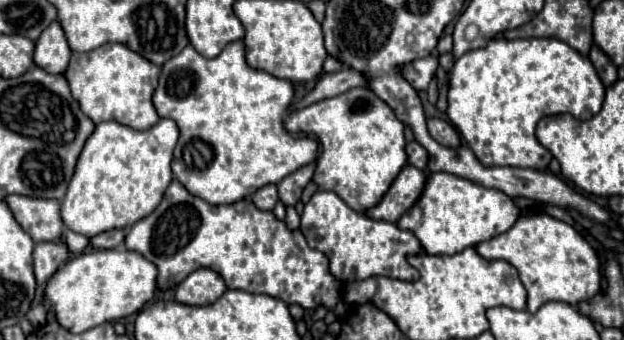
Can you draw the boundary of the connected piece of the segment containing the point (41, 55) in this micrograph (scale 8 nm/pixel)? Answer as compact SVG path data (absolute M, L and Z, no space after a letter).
M59 21L49 25L49 29L41 33L41 37L35 43L33 59L35 65L45 69L47 73L65 73L71 59L71 47Z

